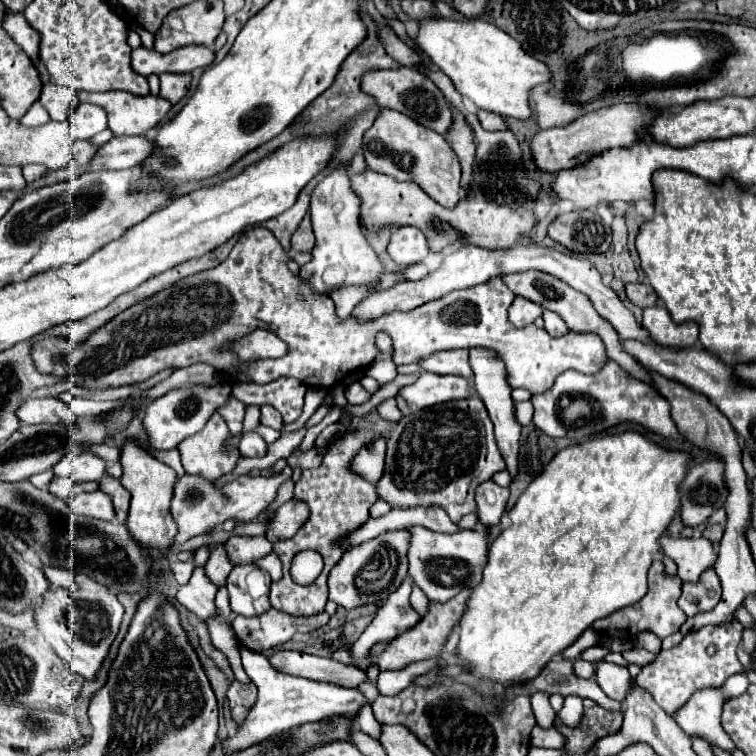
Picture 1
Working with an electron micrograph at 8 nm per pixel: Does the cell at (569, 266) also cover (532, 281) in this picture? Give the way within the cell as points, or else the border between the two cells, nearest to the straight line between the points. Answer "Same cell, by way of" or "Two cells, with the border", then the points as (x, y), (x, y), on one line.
Two cells, with the border (501, 278), (505, 275), (539, 270), (559, 278), (562, 282), (566, 282), (566, 284), (574, 287), (578, 292), (582, 292), (591, 300)

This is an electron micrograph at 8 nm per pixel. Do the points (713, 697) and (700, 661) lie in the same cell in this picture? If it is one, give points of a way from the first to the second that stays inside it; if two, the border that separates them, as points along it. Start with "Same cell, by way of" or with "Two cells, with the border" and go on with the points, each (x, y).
Two cells, with the border (671, 715), (676, 710), (682, 708), (694, 692), (704, 688), (719, 688), (724, 685), (724, 682), (730, 676), (744, 672)

